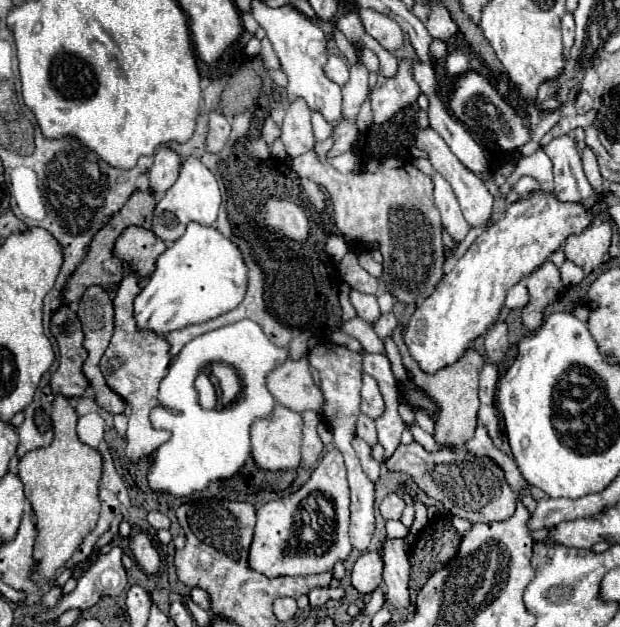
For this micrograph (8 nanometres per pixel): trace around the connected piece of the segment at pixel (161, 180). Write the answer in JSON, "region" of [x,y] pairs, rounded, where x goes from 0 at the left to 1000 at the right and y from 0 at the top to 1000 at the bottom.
{"region":[[[260,233],[250,246],[250,258],[240,268],[240,303],[247,313],[273,303],[289,281],[292,252],[269,233]]]}

